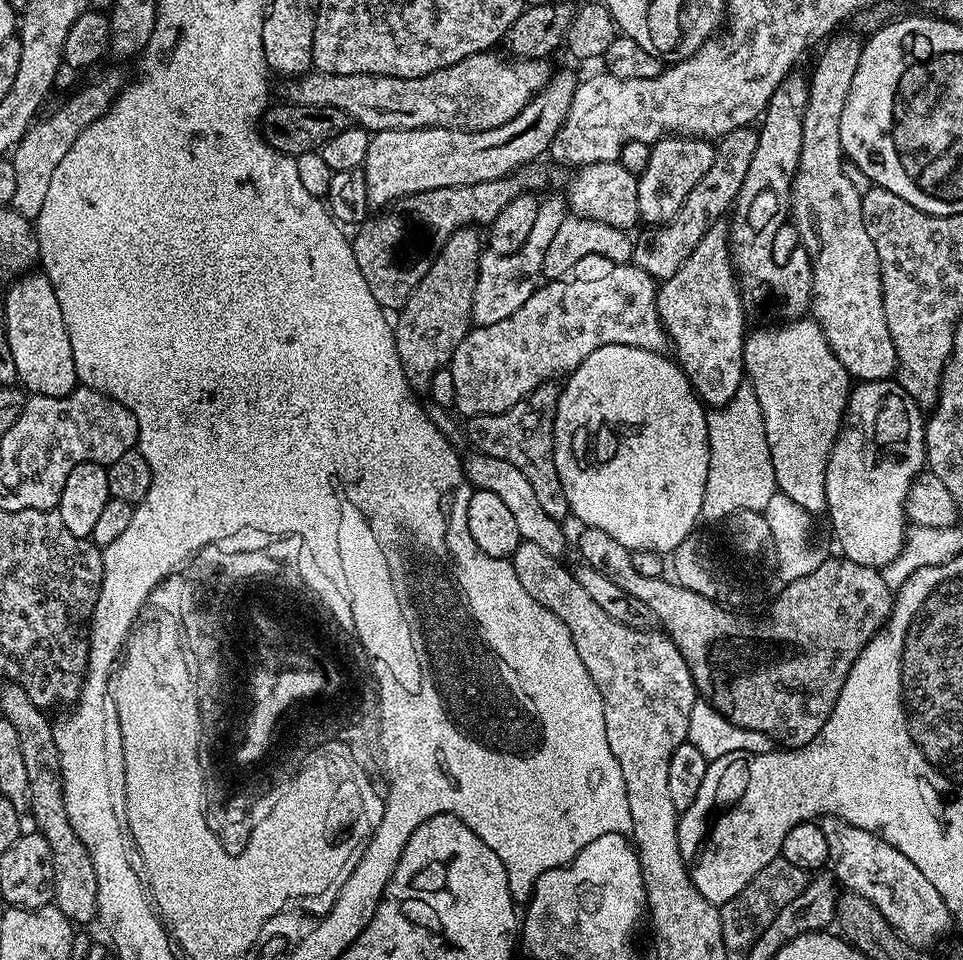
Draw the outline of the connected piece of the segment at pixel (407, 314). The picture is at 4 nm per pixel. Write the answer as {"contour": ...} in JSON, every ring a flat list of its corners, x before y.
{"contour":[[475,227,459,228,442,246,442,250,434,258,430,270,426,270,426,278,418,282,414,294,399,309,397,320,394,320,396,333,396,353,402,362,404,376,409,388,413,390,427,389,432,383,434,374,445,371,452,363,452,352,458,350,462,338,473,327,472,307,474,306,474,290,478,286,478,268,482,251,482,236]]}

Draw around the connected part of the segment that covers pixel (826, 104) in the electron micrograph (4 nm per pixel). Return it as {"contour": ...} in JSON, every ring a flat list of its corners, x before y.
{"contour":[[833,35,823,45,824,53,821,54,816,69,810,72,808,106,802,128,802,158,796,171,796,181,792,184,794,220,796,216,797,222,806,231,812,232,817,246,820,247,816,256,814,252,812,266,811,319,819,324,822,334,826,334,830,350,834,350,838,362,842,362,853,381,887,380,896,370,896,351,890,338,890,326,886,326,878,250,874,250,874,242,870,242,870,234,866,234,866,222,862,222,861,189,856,189,855,182,844,173,846,157,840,137,842,110,846,110,850,82,854,82,854,74,858,70,862,40,859,40,859,35,840,35]]}

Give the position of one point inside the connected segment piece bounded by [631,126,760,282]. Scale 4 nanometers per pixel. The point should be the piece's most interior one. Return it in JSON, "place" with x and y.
{"place":[660,250]}

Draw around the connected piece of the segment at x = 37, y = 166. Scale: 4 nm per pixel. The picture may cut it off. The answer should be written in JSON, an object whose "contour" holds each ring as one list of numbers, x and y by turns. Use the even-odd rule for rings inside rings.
{"contour":[[114,70,108,73,104,82,84,87,64,101,48,116,43,115,35,121,26,135,19,141,12,152,12,165,17,177,16,192,10,206,23,217,34,220,41,213,46,195,50,192,51,179,58,163,65,160,66,154,77,141,78,135,98,118,105,115,113,101,123,89,126,79,122,73]]}

